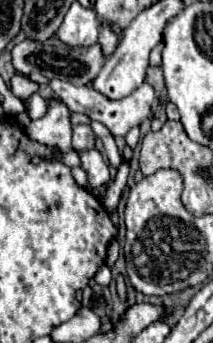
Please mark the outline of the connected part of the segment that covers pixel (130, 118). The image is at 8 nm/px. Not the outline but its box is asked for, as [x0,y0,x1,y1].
[49,79,153,137]

